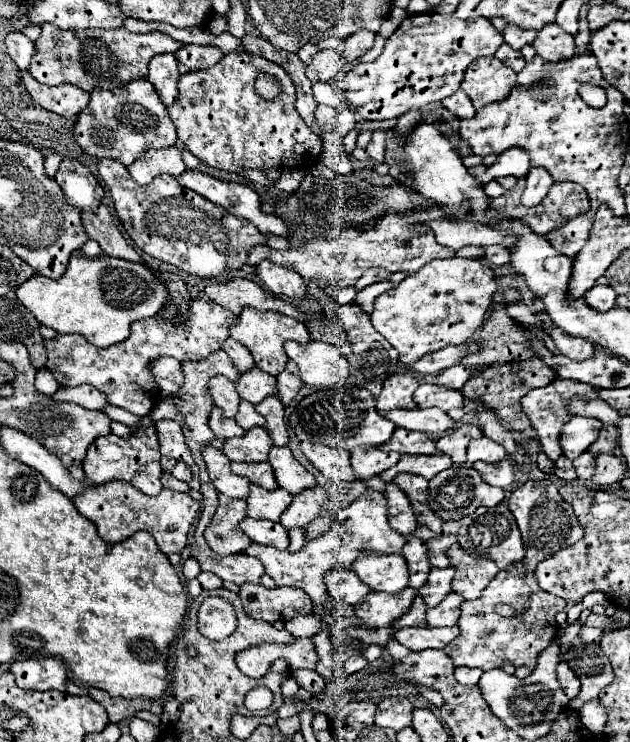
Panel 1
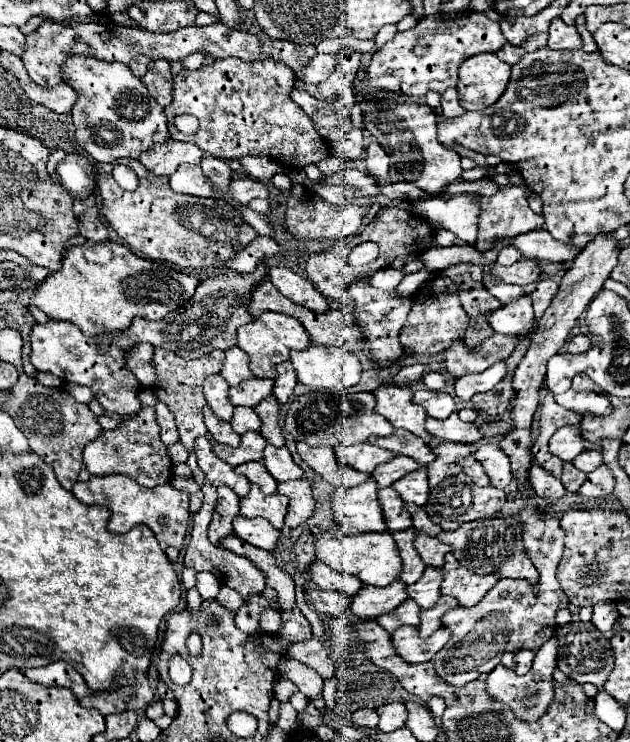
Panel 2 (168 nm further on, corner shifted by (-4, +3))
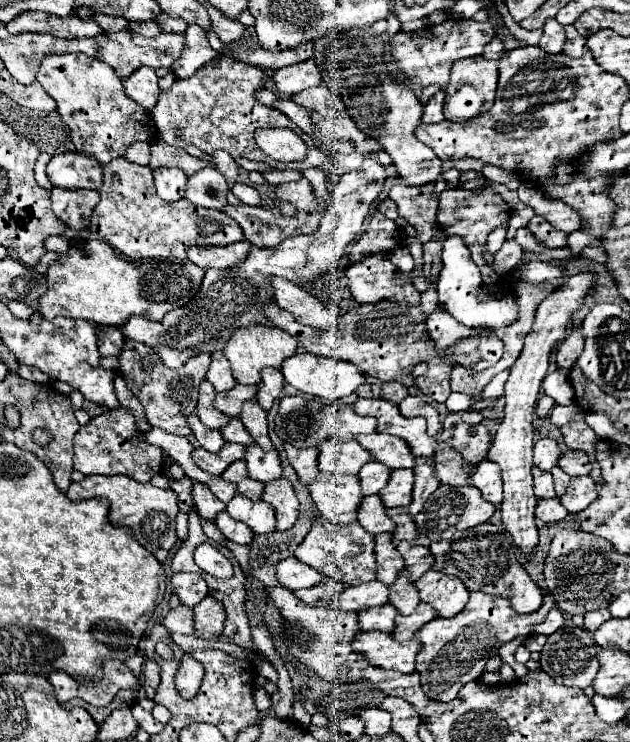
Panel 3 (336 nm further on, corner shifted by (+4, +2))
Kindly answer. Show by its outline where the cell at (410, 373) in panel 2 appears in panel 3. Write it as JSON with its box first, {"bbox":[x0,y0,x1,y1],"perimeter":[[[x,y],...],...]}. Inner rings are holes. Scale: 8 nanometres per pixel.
{"bbox":[380,381,408,405],"perimeter":[[[398,381],[382,383],[382,395],[380,395],[382,399],[386,399],[386,401],[398,405],[406,395],[408,395],[408,389],[406,389],[402,383],[398,383]]]}

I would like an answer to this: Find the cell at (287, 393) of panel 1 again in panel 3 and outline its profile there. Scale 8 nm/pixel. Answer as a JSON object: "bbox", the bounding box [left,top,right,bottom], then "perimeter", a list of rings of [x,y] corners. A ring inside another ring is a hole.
{"bbox":[256,367,284,411],"perimeter":[[[266,367],[262,369],[262,383],[258,387],[258,395],[256,395],[256,401],[258,405],[264,409],[264,411],[270,411],[274,399],[280,395],[284,387],[284,377],[280,373],[280,369],[272,369],[272,367]]]}

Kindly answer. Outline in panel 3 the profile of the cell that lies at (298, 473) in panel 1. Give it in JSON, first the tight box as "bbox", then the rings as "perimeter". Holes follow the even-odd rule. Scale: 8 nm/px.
{"bbox":[244,443,282,483],"perimeter":[[[252,443],[246,449],[244,461],[246,461],[246,469],[248,469],[250,479],[268,483],[268,481],[274,481],[274,479],[278,479],[282,475],[282,465],[280,465],[276,449],[264,451],[260,445]]]}

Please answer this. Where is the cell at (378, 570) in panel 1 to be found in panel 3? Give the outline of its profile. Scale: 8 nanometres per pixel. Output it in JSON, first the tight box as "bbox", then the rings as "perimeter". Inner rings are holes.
{"bbox":[294,517,376,585],"perimeter":[[[318,517],[312,523],[312,529],[306,535],[306,539],[294,551],[294,557],[306,563],[308,567],[320,571],[322,575],[342,581],[344,585],[360,585],[360,583],[376,579],[374,537],[370,537],[370,533],[366,533],[358,523],[338,527],[326,521],[326,517]]]}

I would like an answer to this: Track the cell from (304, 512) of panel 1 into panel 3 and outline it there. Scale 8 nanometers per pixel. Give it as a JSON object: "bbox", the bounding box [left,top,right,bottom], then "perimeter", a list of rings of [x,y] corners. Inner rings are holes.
{"bbox":[262,477,298,531],"perimeter":[[[280,477],[276,481],[266,483],[264,493],[262,493],[262,501],[266,501],[268,505],[274,507],[278,531],[286,531],[296,523],[296,519],[298,519],[298,499],[296,499],[294,489],[292,489],[288,479]]]}

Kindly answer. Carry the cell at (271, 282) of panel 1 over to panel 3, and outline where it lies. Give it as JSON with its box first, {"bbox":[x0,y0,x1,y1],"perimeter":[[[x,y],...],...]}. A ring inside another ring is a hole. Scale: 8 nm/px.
{"bbox":[270,277,338,331],"perimeter":[[[270,277],[270,281],[278,307],[290,311],[298,323],[320,331],[332,331],[338,325],[338,319],[308,291],[292,285],[282,277]]]}

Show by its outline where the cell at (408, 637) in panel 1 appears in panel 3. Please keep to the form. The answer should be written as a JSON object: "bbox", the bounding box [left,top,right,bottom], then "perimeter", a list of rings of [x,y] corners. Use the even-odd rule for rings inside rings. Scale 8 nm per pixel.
{"bbox":[352,631,418,673],"perimeter":[[[358,631],[352,649],[364,659],[380,669],[396,669],[402,673],[412,673],[414,671],[414,661],[418,653],[418,641],[394,641],[390,633],[382,631]]]}

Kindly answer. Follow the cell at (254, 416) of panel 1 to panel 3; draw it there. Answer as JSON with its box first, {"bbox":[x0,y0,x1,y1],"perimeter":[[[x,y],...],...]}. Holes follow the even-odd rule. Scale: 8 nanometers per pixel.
{"bbox":[222,417,254,447],"perimeter":[[[236,417],[230,421],[230,425],[226,425],[226,427],[222,429],[222,437],[224,437],[224,441],[228,441],[228,443],[238,443],[238,445],[242,445],[242,447],[248,447],[250,443],[254,443],[252,437],[250,437],[250,433],[246,433],[242,421],[238,421]]]}

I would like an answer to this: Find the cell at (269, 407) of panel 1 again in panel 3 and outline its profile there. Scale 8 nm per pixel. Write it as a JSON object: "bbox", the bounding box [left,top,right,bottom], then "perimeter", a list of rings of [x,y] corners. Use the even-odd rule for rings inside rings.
{"bbox":[238,399,272,449],"perimeter":[[[250,399],[242,405],[242,411],[238,419],[244,423],[246,431],[252,435],[252,439],[262,447],[262,449],[272,449],[272,441],[268,437],[268,425],[266,425],[266,413],[258,407],[256,399]]]}

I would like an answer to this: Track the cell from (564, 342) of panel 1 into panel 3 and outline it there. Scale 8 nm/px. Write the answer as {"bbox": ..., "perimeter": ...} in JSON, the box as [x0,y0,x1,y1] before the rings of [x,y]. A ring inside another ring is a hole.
{"bbox":[556,331,584,369],"perimeter":[[[578,331],[570,333],[570,335],[558,345],[558,349],[556,349],[558,369],[570,369],[570,367],[576,363],[576,359],[580,357],[582,349],[584,349],[584,335],[578,333]]]}

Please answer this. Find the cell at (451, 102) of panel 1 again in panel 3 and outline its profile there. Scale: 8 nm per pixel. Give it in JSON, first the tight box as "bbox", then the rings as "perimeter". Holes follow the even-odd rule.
{"bbox":[422,91,444,123],"perimeter":[[[438,91],[438,93],[432,95],[430,101],[424,105],[422,121],[424,121],[424,123],[440,123],[440,121],[444,121],[442,103],[444,103],[444,91]]]}

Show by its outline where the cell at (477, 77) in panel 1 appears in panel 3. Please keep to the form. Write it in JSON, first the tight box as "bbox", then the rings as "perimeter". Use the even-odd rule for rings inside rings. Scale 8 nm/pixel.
{"bbox":[444,57,498,123],"perimeter":[[[468,57],[458,59],[452,65],[450,83],[446,87],[446,99],[444,99],[444,117],[448,121],[464,123],[468,119],[478,117],[480,113],[486,113],[494,105],[496,95],[496,83],[498,83],[498,63],[488,61],[484,57]]]}

